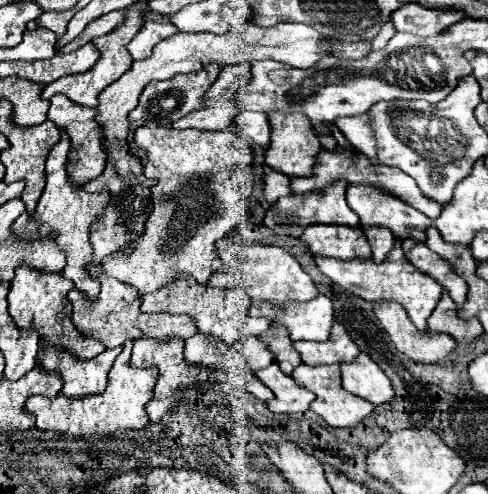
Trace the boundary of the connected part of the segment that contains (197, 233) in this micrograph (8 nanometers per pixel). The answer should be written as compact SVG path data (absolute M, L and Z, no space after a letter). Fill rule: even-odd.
M144 125L136 129L134 143L146 151L144 175L158 181L150 189L152 213L140 239L132 247L104 259L100 269L104 275L134 287L140 299L170 285L180 275L192 275L200 285L206 285L216 271L226 269L214 251L214 243L246 219L256 187L252 149L232 129L180 131Z

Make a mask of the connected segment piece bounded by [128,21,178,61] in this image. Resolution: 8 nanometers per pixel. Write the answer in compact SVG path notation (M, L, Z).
M146 21L142 25L142 29L134 35L134 39L128 43L128 53L134 61L138 59L148 59L152 55L152 49L156 47L158 41L170 37L178 33L178 27L168 23L154 23L154 21Z

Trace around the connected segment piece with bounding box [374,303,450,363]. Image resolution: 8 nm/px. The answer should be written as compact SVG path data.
M378 303L374 309L394 347L414 363L438 363L450 353L448 335L428 335L416 331L398 303Z

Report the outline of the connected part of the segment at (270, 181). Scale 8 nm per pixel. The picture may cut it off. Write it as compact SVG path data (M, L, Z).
M266 173L264 183L266 183L266 199L270 203L274 203L276 199L288 195L290 179L284 179L284 175L280 175L280 173Z

